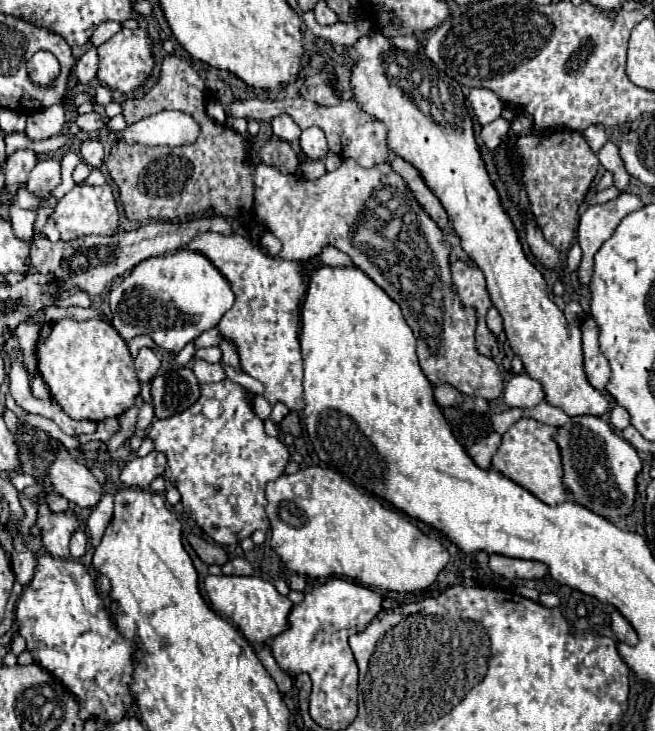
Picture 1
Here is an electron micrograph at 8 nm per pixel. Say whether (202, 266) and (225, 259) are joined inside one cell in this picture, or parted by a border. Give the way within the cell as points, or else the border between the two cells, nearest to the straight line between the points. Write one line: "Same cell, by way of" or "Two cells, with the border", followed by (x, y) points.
Two cells, with the border (184, 247), (187, 250), (201, 252), (201, 254), (207, 256), (231, 283), (236, 300), (233, 307), (223, 314), (217, 327)

